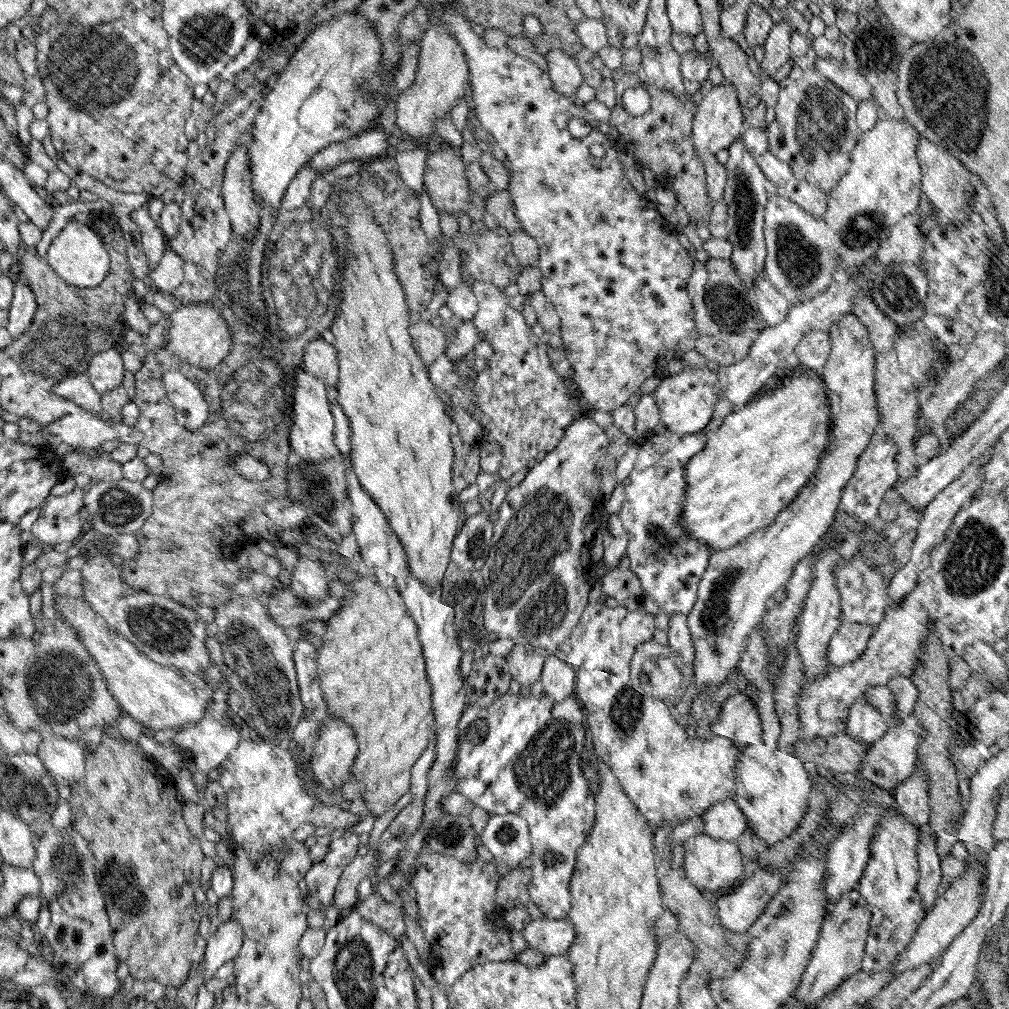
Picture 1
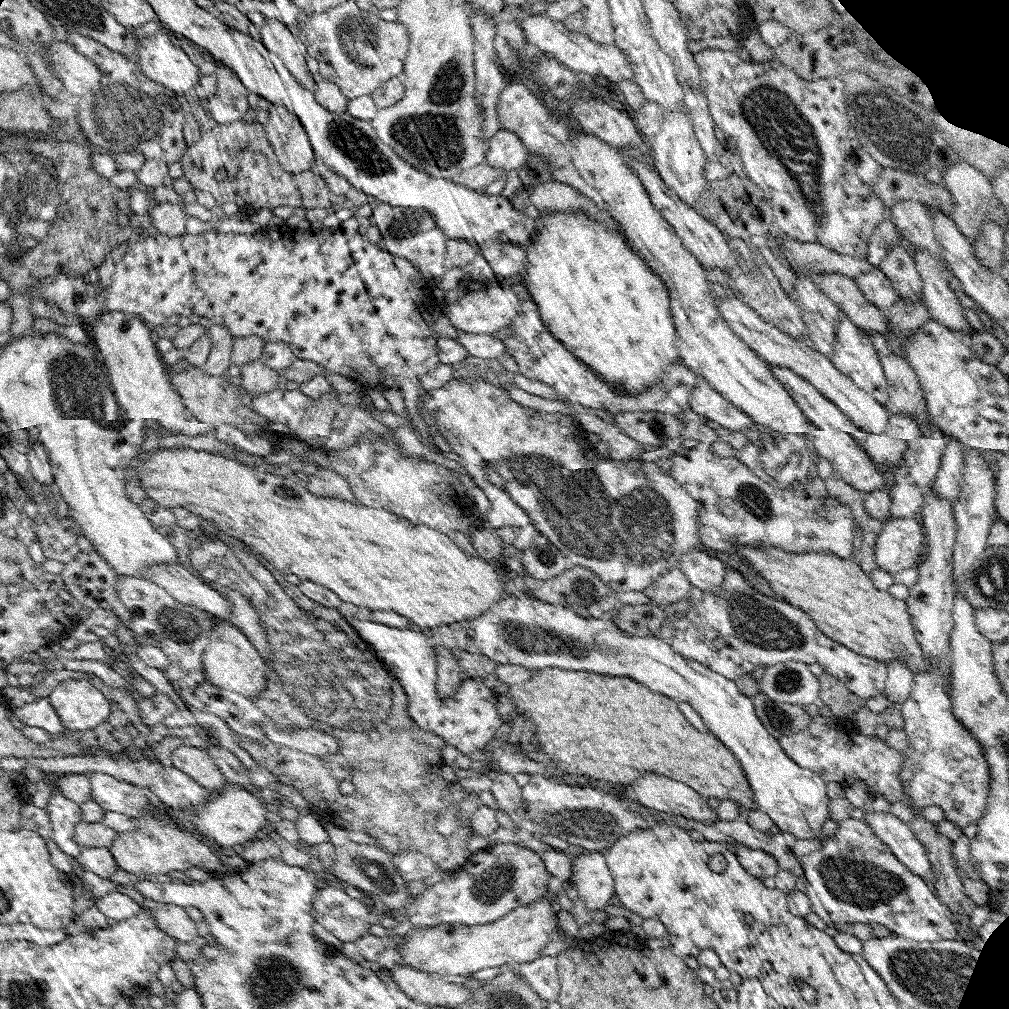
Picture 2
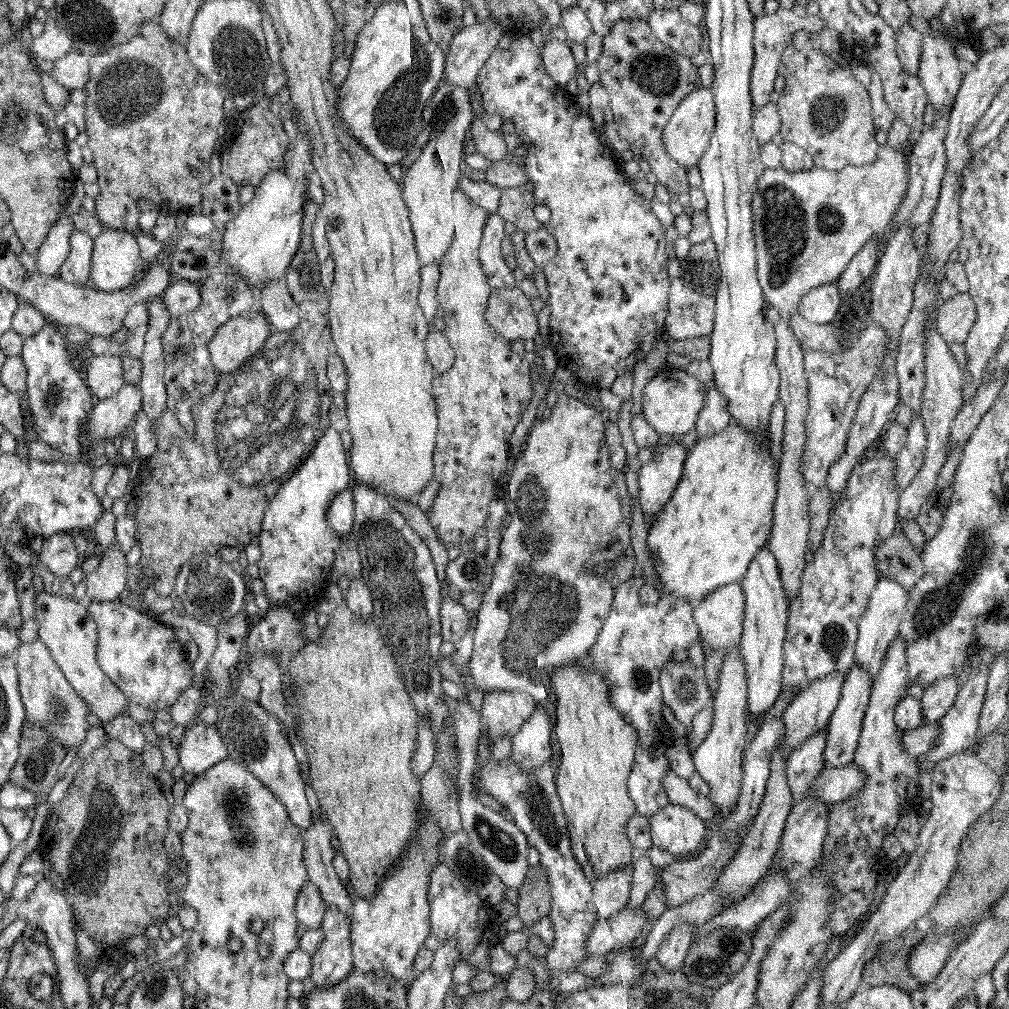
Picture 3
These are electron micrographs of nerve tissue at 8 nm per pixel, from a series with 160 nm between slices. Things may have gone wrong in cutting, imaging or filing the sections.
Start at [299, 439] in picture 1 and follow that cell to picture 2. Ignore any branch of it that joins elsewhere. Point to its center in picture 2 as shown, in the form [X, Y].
[412, 655]

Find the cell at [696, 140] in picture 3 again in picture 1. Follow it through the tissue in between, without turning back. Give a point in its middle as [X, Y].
[718, 121]

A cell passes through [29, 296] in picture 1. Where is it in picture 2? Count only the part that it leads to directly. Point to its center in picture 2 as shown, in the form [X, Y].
[115, 795]

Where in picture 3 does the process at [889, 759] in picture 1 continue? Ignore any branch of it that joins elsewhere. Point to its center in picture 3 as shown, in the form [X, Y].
[938, 699]

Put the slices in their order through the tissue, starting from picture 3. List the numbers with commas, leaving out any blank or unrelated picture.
3, 2, 1

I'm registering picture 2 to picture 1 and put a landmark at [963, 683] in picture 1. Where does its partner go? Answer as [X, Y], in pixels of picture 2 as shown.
[884, 212]

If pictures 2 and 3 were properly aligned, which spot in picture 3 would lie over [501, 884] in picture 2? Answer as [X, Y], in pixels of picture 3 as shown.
[159, 667]

